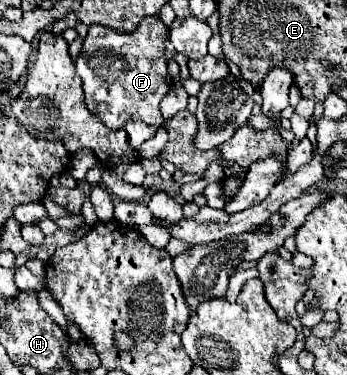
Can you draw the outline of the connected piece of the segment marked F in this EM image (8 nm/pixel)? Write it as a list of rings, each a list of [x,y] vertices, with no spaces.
[[[144,17],[138,29],[130,35],[116,33],[102,25],[88,27],[88,35],[76,59],[76,73],[84,81],[86,107],[108,129],[122,129],[130,119],[144,121],[152,127],[160,127],[164,123],[160,101],[172,89],[168,61],[164,55],[164,43],[170,37],[168,33],[170,29],[166,23],[156,17]]]

